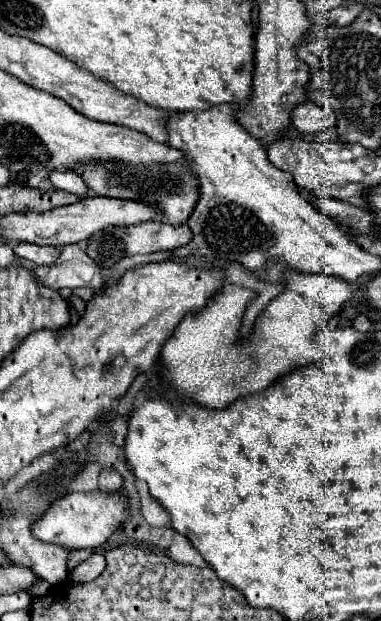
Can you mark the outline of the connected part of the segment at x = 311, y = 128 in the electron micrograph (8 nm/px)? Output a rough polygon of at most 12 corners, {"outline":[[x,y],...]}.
{"outline":[[316,102],[292,110],[292,126],[314,134],[336,124],[336,114]]}

